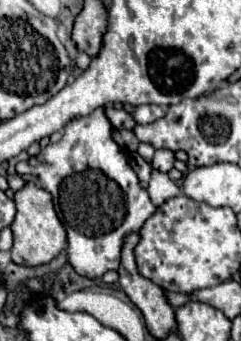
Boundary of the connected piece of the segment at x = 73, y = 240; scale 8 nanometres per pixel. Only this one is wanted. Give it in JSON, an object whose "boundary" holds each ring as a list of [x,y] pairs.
{"boundary":[[[100,107],[86,117],[78,117],[66,123],[64,135],[58,143],[42,147],[42,151],[36,157],[30,157],[28,161],[20,161],[16,165],[18,175],[34,175],[40,187],[52,195],[56,213],[68,233],[68,249],[66,249],[68,261],[72,263],[76,273],[84,277],[102,277],[110,269],[116,271],[120,267],[120,251],[124,245],[124,237],[128,233],[136,233],[156,209],[148,197],[148,191],[138,185],[138,177],[134,169],[128,165],[130,159],[126,151],[112,139],[112,131],[114,127],[106,117],[104,107]]]}

